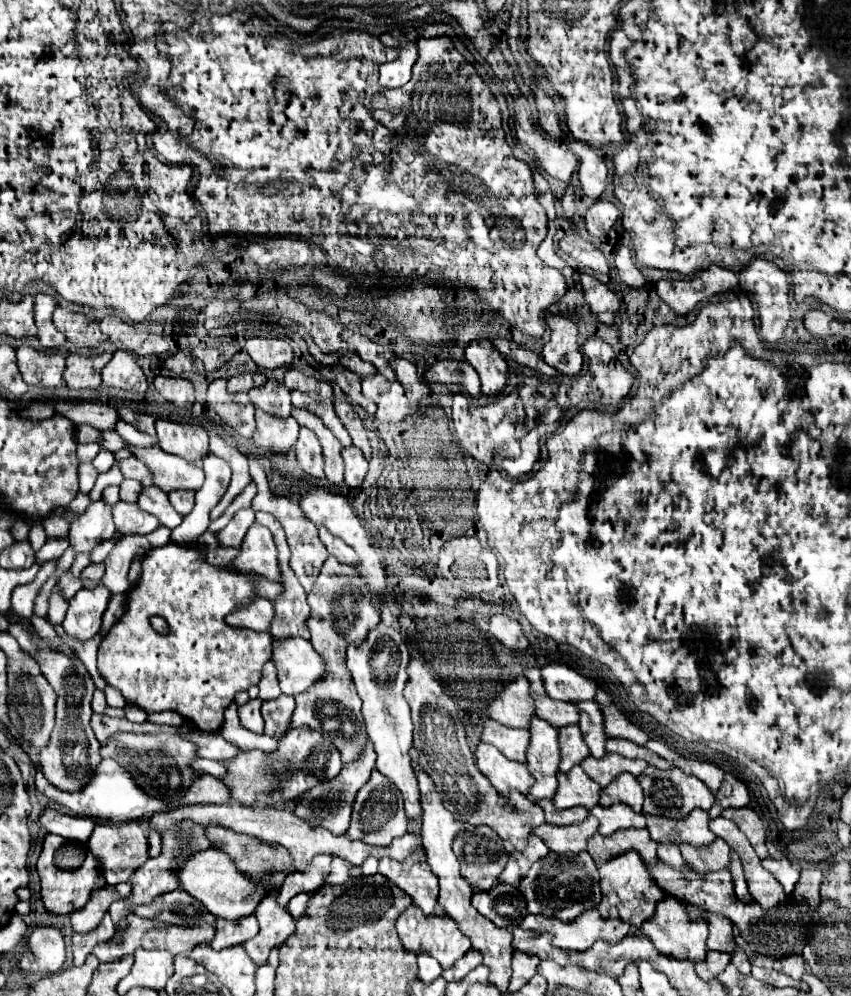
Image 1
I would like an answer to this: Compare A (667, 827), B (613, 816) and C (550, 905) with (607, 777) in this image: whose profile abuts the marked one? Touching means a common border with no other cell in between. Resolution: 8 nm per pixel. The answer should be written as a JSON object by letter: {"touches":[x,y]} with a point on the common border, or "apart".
{"A":"apart","B":"apart","C":"apart"}

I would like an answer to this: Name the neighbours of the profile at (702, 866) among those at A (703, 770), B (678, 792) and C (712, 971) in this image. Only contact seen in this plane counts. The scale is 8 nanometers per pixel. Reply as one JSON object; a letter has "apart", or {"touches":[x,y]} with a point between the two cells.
{"A":"apart","B":"apart","C":"apart"}

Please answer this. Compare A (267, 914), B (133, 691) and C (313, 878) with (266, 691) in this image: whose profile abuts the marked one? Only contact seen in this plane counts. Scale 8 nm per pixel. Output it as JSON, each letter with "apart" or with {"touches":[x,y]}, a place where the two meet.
{"A":"apart","B":{"touches":[262,670]},"C":"apart"}

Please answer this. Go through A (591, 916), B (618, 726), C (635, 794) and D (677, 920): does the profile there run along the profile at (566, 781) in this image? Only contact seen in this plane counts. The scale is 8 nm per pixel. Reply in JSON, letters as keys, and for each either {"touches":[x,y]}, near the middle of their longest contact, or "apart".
{"A":"apart","B":"apart","C":{"touches":[599,796]},"D":"apart"}

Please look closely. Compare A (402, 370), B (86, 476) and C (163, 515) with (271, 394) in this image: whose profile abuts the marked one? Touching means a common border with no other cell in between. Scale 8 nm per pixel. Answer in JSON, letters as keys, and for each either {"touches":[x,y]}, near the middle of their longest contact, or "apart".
{"A":"apart","B":"apart","C":"apart"}

